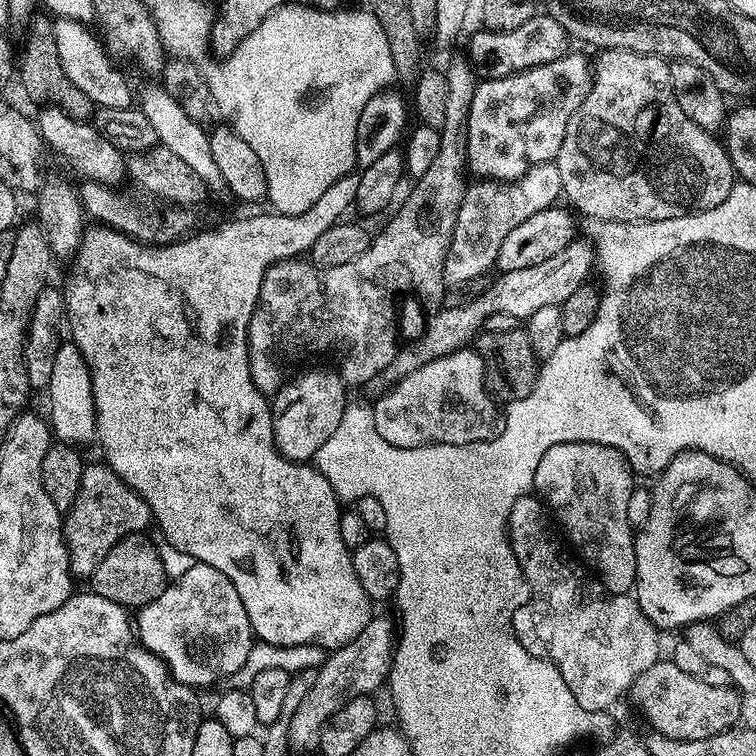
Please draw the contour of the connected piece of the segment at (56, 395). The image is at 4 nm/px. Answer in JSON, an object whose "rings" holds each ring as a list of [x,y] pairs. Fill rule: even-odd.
{"rings":[[[61,342],[58,354],[54,354],[54,370],[50,373],[50,382],[46,389],[48,395],[48,412],[46,419],[51,427],[52,435],[61,444],[81,446],[96,440],[96,407],[94,406],[94,386],[90,378],[90,370],[86,366],[86,358],[82,358],[82,350],[74,343]]]}

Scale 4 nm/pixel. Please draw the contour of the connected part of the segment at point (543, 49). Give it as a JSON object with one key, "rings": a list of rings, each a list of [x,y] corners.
{"rings":[[[537,14],[530,17],[518,30],[489,32],[479,30],[468,40],[466,59],[474,69],[477,77],[493,80],[503,76],[513,76],[534,66],[546,66],[546,62],[558,62],[558,58],[567,56],[570,51],[570,37],[555,15]]]}

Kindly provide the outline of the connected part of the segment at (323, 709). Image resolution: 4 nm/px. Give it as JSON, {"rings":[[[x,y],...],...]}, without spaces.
{"rings":[[[380,614],[373,615],[368,621],[368,625],[350,642],[346,642],[338,649],[329,651],[325,655],[324,663],[315,669],[316,677],[314,686],[310,686],[310,691],[306,693],[306,698],[302,698],[301,705],[294,712],[288,731],[288,741],[291,745],[312,744],[319,745],[320,735],[327,724],[329,718],[347,700],[353,700],[359,696],[371,697],[372,692],[376,692],[385,687],[388,677],[388,667],[392,664],[392,650],[394,647],[394,624]]]}

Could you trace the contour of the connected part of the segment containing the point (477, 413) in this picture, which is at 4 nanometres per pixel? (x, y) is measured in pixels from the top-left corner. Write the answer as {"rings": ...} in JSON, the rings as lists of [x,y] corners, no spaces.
{"rings":[[[471,347],[434,358],[399,379],[371,405],[378,434],[394,446],[473,444],[492,440],[502,427],[501,409],[484,381],[484,363]]]}

